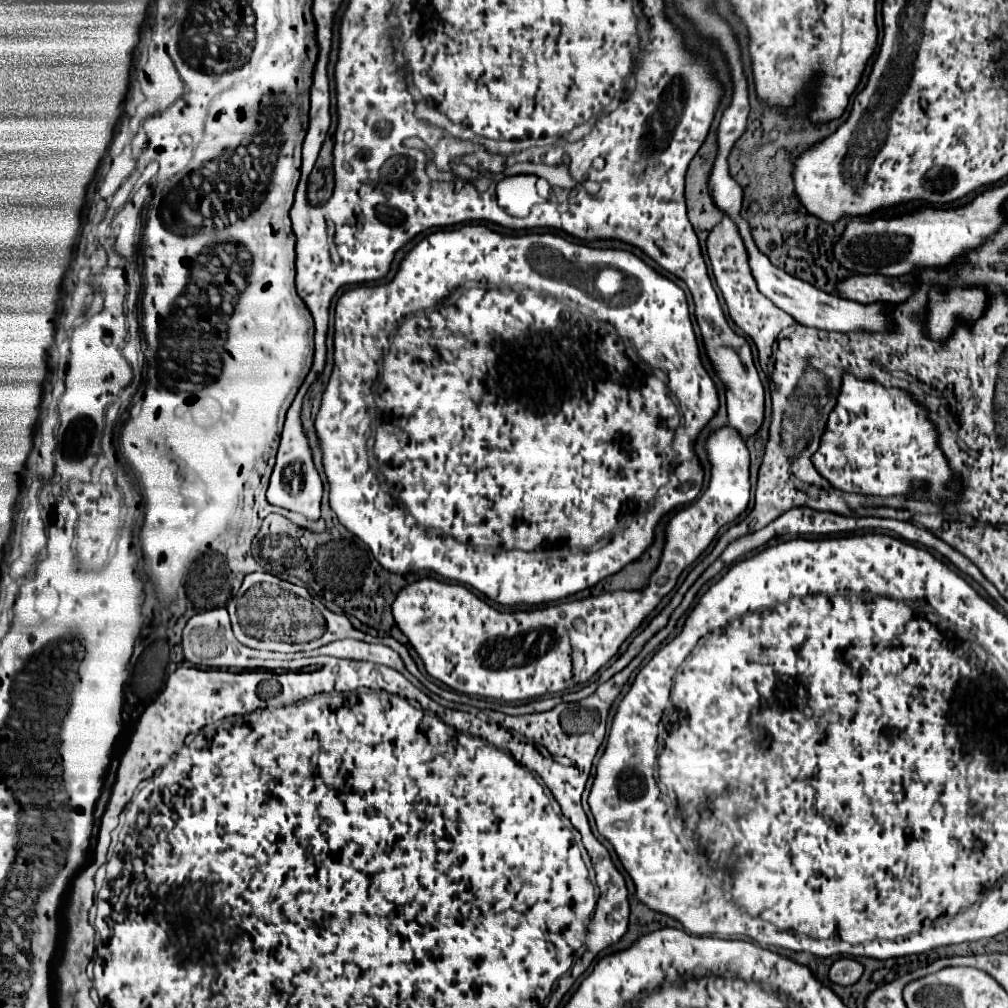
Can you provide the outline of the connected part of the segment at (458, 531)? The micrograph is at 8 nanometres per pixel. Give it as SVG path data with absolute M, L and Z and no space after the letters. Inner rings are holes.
M464 225L458 229L434 231L434 233L426 235L414 249L410 249L406 253L406 257L402 259L402 263L398 267L398 273L394 275L394 279L390 283L372 285L372 287L360 285L360 287L352 287L352 289L344 291L336 303L334 330L334 369L332 369L332 375L330 375L328 385L324 389L322 405L316 415L314 427L316 427L316 435L320 441L320 449L322 449L324 473L330 483L330 507L336 513L338 521L350 533L360 537L370 547L372 555L378 559L378 563L386 571L404 575L404 569L408 569L408 567L414 569L416 573L420 569L428 569L446 581L454 581L454 583L466 585L470 589L476 589L482 595L486 595L488 599L492 599L504 607L542 605L542 603L566 599L578 591L594 587L602 579L616 575L628 563L636 561L654 543L656 525L670 511L670 505L672 505L666 497L658 495L658 491L666 483L670 483L670 479L674 477L672 468L674 445L678 445L678 441L682 445L688 445L688 459L697 459L693 443L720 407L716 383L710 379L708 371L704 369L704 365L700 361L700 349L696 345L696 333L690 323L686 293L676 283L672 283L668 277L664 277L658 271L654 271L652 267L648 267L632 251L596 249L596 247L588 247L588 245L578 245L578 243L572 243L566 237L556 235L556 233L502 235L502 233L488 229L486 225ZM602 267L618 269L626 277L626 281L632 279L632 281L640 283L640 285L626 285L624 303L616 311L612 311L614 303L610 305L608 301L600 301L592 289L592 283L594 283L592 279L596 277L596 271ZM476 277L486 277L486 283L492 283L492 285L468 287L468 289L462 289L456 299L444 301L446 293L450 293L454 287L462 285L464 281L476 279ZM618 323L620 323L622 335L618 335L618 331L616 331ZM382 337L386 337L386 341L390 341L390 347L382 359L382 375L378 377L380 372L378 357L382 357ZM622 337L630 339L630 341L624 341ZM640 353L642 353L642 357L646 357L646 361L650 361L652 367L658 367L668 373L670 389L674 389L674 393L678 393L678 399L682 405L682 415L684 415L684 433L686 433L686 435L680 435L680 439L678 439L678 433L682 433L682 429L678 429L680 427L680 411L674 405L666 377L658 375L640 357ZM374 377L378 377L372 387L374 411L369 414L368 406L364 400L366 393L370 393L370 381L374 381ZM373 423L376 431L374 431L372 455L378 459L378 471L384 475L388 489L384 489L380 485L378 477L374 477L374 471L368 465L366 439L373 435ZM407 511L416 519L416 525L418 525L416 529L426 529L426 531L436 531L436 533L424 533L424 531L414 531L414 527L412 529L406 527L404 520ZM600 541L606 541L606 545L600 549L594 549L594 545ZM476 547L482 547L484 551L476 549Z

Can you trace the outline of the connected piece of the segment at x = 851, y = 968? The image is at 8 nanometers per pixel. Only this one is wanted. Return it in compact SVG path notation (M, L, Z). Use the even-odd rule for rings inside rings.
M840 957L832 967L830 967L830 981L840 983L840 985L854 985L864 973L864 965L858 963L852 957Z

